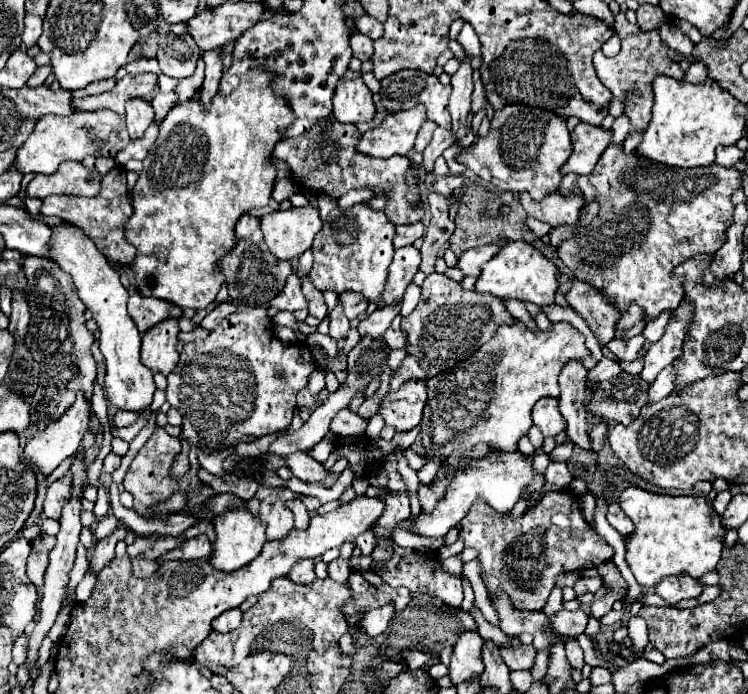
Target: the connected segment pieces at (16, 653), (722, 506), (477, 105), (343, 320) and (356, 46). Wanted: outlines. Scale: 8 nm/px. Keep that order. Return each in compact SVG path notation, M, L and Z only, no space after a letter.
M24 634L17 639L13 646L12 662L14 662L18 666L21 665L21 663L24 663L26 660L27 642L28 642L27 636Z
M729 490L717 494L716 498L713 500L714 510L722 516L731 498L732 495Z
M475 69L473 81L475 81L475 89L473 89L473 97L471 97L471 111L477 113L485 105L485 87L483 87L481 71L479 69Z
M337 305L331 315L329 315L329 335L335 339L335 341L343 341L347 339L347 331L349 331L349 319L343 315L343 309L341 305Z
M353 33L353 37L351 37L351 49L353 49L353 55L357 57L357 59L361 59L361 61L367 61L367 59L371 59L371 55L373 55L373 41L369 39L369 37L365 37L363 33Z

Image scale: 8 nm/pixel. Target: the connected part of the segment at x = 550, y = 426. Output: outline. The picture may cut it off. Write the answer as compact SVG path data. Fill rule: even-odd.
M545 397L537 401L537 405L533 407L533 423L541 429L543 437L555 437L567 427L563 415L559 413L555 397Z

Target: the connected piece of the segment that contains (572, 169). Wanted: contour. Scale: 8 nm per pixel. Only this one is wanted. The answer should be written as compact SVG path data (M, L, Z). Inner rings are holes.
M579 123L573 133L573 155L565 163L563 175L565 173L577 173L577 175L589 175L601 157L601 153L607 149L611 143L611 129L605 127L593 127L589 123Z

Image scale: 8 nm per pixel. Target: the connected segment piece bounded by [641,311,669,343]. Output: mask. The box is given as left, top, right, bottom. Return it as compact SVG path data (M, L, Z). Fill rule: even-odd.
M665 311L665 313L661 313L657 319L649 321L649 323L645 325L645 329L643 329L643 333L641 333L641 335L643 335L647 341L651 341L651 343L659 341L659 339L661 339L661 335L663 335L663 331L665 331L667 321L669 321L669 311Z

